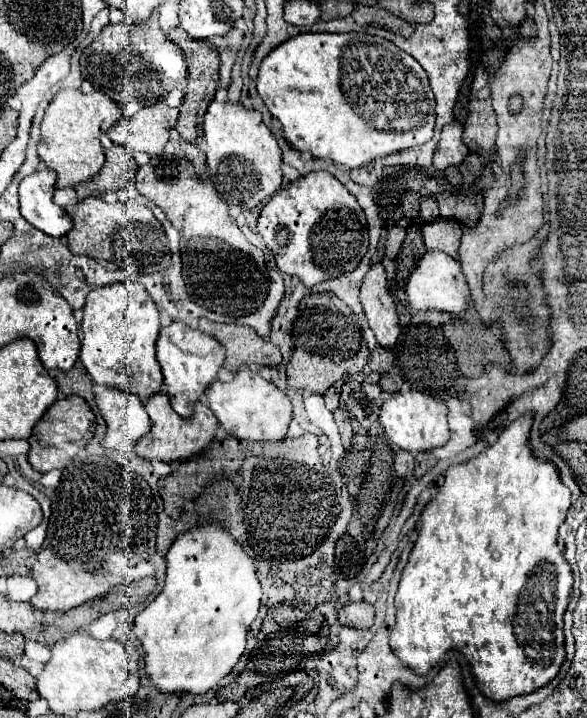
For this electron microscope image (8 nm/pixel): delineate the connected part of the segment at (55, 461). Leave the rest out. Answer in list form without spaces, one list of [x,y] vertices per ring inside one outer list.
[[[67,396],[63,400],[53,402],[53,406],[45,412],[45,416],[37,422],[29,444],[31,444],[31,452],[29,452],[29,462],[37,472],[49,472],[53,468],[65,468],[81,448],[85,448],[85,444],[93,438],[93,432],[97,428],[95,424],[95,414],[89,414],[89,406],[83,398],[79,396]]]

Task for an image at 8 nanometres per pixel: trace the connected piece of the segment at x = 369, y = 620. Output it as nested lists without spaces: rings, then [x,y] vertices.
[[[351,602],[339,610],[339,622],[351,628],[371,628],[375,620],[375,608],[367,602]]]

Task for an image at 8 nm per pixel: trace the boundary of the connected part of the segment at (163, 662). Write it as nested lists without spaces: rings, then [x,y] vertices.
[[[207,520],[183,534],[179,534],[167,556],[167,578],[163,592],[143,610],[135,620],[135,636],[145,650],[145,670],[161,692],[191,692],[203,694],[223,680],[245,650],[249,626],[257,618],[261,584],[257,584],[255,558],[229,534],[221,520]]]

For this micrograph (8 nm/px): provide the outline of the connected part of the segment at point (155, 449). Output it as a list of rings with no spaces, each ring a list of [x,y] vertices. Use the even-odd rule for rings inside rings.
[[[157,392],[153,394],[153,398],[147,400],[145,410],[151,418],[151,430],[149,434],[145,434],[145,438],[141,438],[135,446],[135,452],[143,458],[161,458],[161,460],[185,460],[193,454],[199,454],[213,438],[215,438],[215,430],[217,430],[217,418],[215,414],[203,404],[203,402],[195,402],[193,408],[193,416],[191,418],[181,418],[175,410],[171,410],[169,398],[165,392]]]

